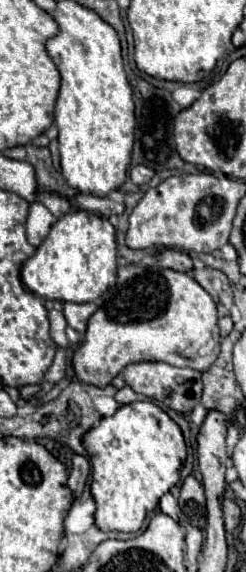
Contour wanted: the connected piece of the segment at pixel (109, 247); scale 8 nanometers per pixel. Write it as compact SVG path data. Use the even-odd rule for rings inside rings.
M75 211L63 215L55 225L51 225L49 235L39 245L33 257L25 261L21 268L21 281L25 287L43 297L57 301L89 303L101 293L115 285L117 279L117 243L115 227L107 217L89 211Z

